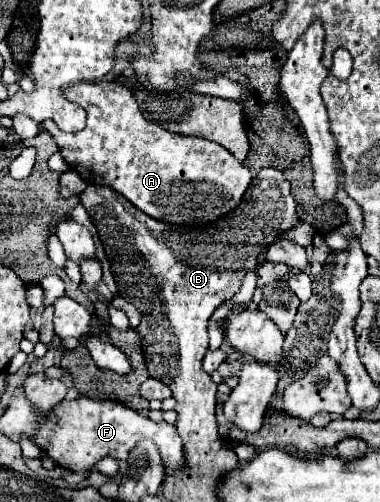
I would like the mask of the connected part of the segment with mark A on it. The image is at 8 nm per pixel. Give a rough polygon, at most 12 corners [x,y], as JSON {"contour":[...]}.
{"contour":[[77,83],[87,127],[49,119],[69,167],[145,215],[207,225],[253,179],[217,143],[145,121],[131,91]]}

